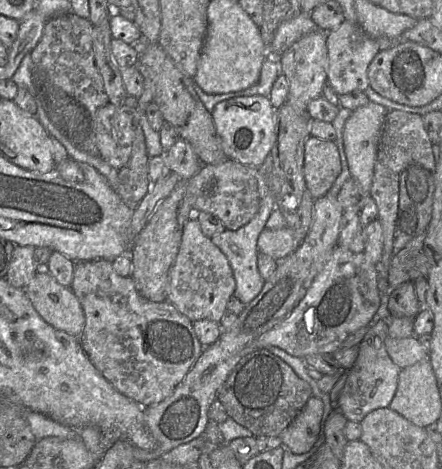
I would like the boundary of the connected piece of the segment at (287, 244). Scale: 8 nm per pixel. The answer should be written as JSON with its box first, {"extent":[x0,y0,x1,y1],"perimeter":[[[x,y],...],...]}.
{"extent":[257,226,302,260],"perimeter":[[[288,226],[264,228],[258,236],[257,247],[260,252],[277,260],[291,254],[302,241]]]}

